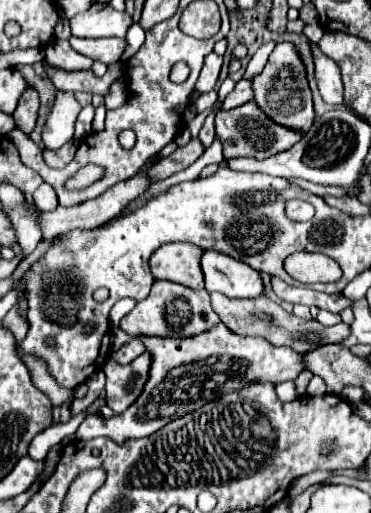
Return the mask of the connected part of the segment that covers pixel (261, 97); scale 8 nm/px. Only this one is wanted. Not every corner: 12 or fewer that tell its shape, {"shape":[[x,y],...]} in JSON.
{"shape":[[276,44],[254,78],[254,100],[278,124],[306,132],[316,116],[306,66]]}

